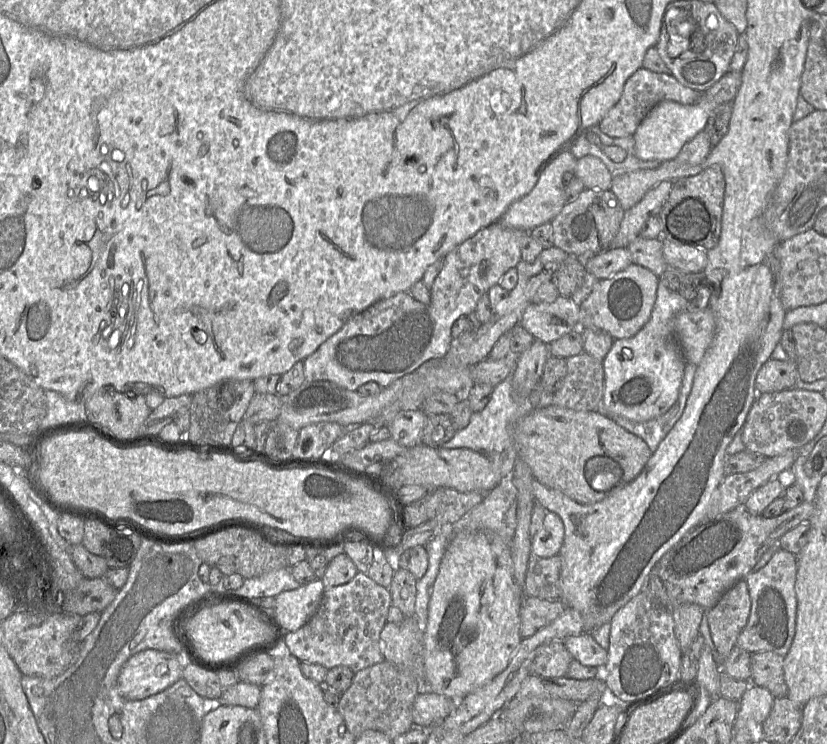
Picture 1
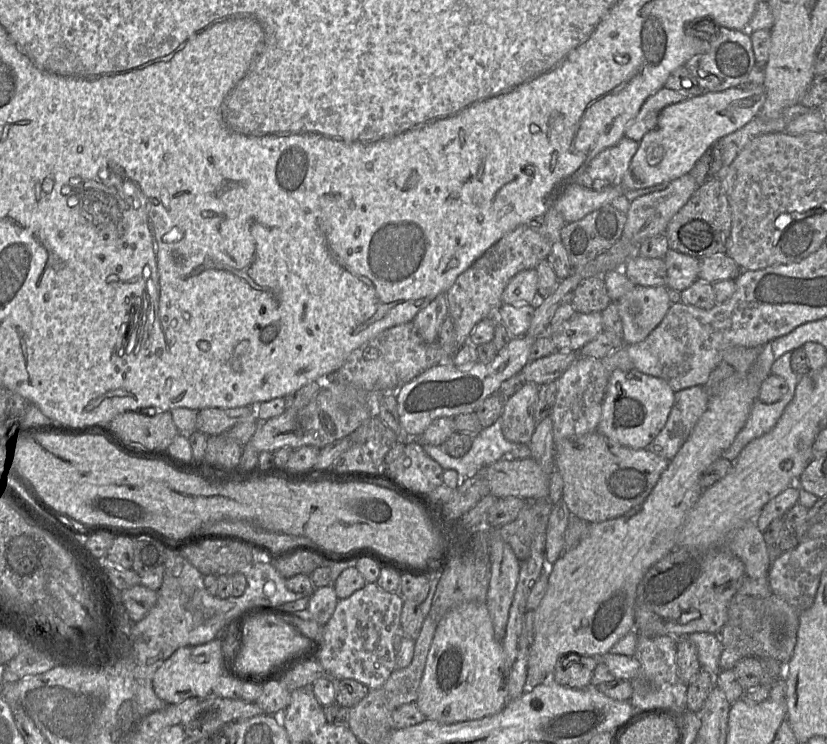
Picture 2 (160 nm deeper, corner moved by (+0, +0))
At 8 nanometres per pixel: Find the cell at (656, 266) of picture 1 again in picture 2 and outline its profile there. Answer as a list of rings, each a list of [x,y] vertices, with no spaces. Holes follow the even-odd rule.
[[[669,249],[663,258],[666,268],[666,287],[682,291],[699,279],[699,260]]]

